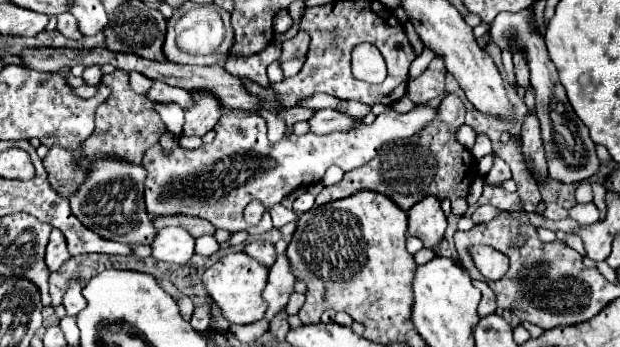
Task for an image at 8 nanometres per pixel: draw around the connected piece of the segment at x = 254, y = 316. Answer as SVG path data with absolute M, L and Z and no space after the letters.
M229 253L203 273L203 287L207 297L213 301L215 307L221 309L223 317L229 323L237 325L255 323L263 317L265 303L261 299L261 291L265 283L267 283L267 267L257 263L253 257L245 253Z

